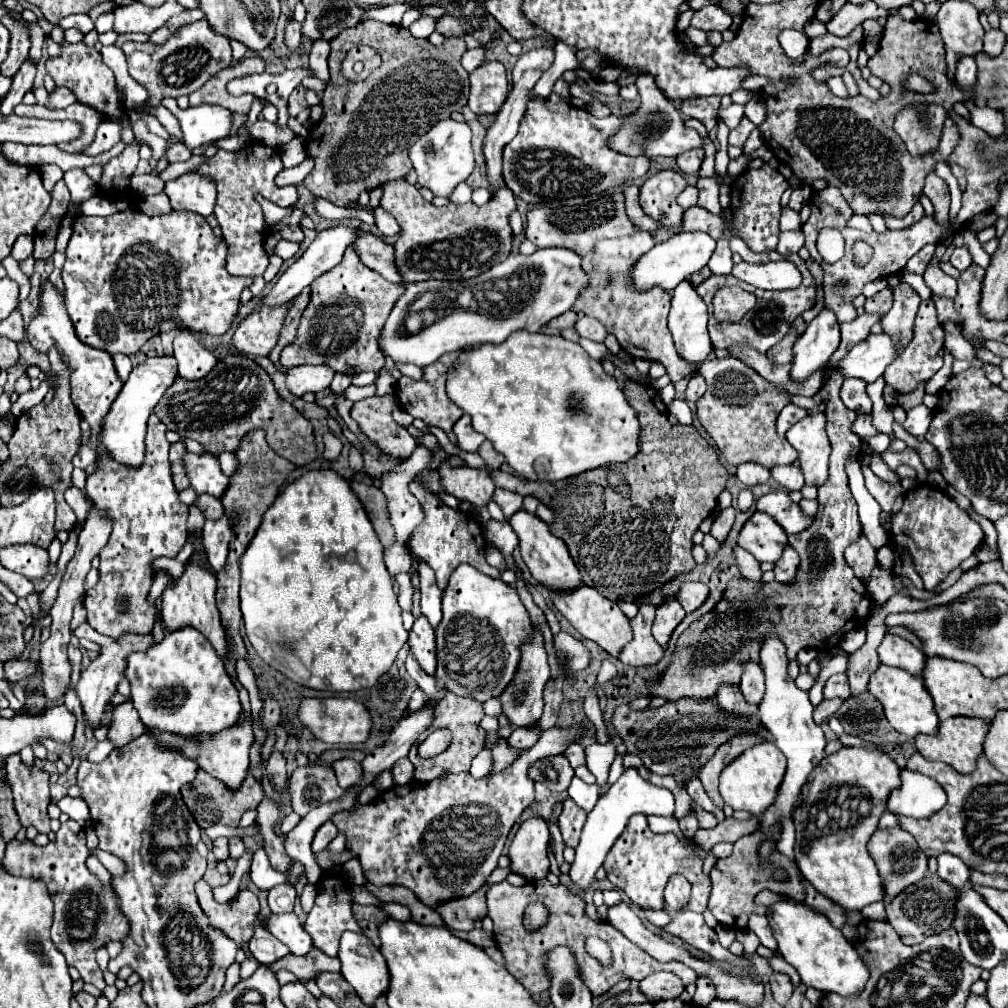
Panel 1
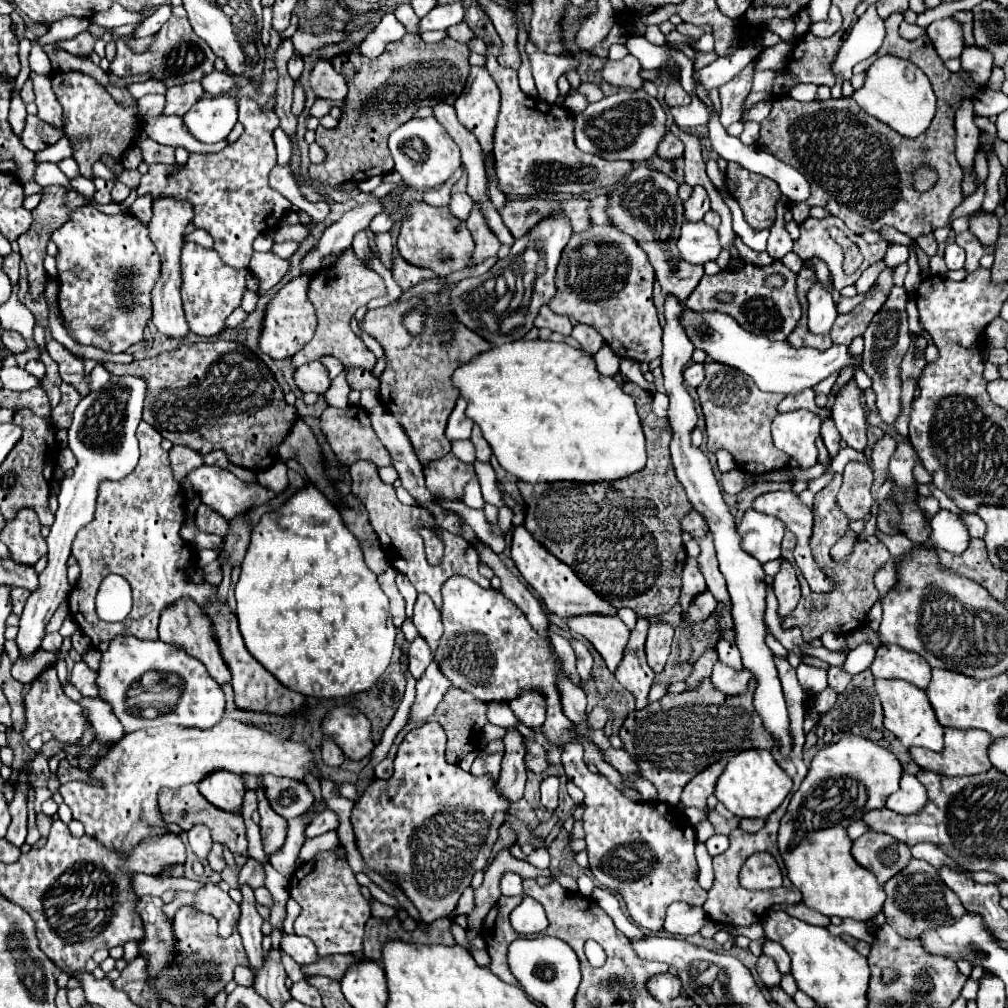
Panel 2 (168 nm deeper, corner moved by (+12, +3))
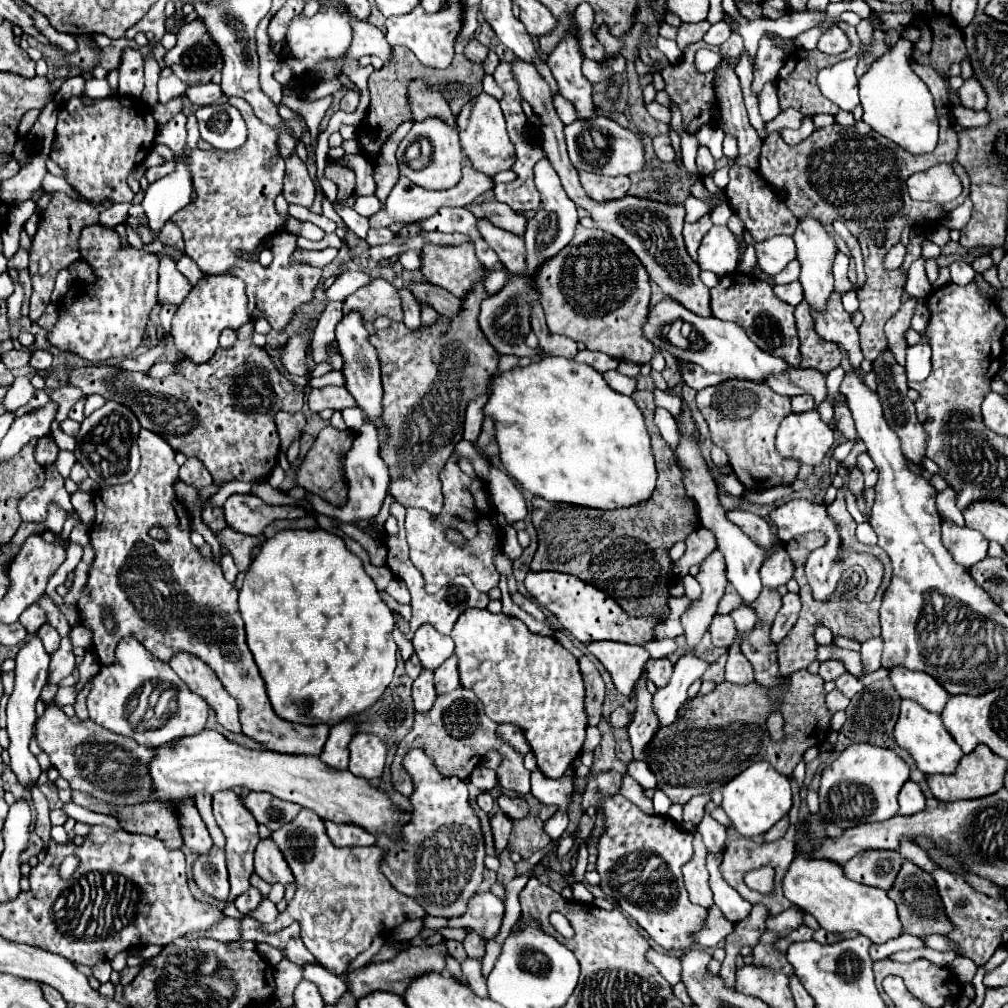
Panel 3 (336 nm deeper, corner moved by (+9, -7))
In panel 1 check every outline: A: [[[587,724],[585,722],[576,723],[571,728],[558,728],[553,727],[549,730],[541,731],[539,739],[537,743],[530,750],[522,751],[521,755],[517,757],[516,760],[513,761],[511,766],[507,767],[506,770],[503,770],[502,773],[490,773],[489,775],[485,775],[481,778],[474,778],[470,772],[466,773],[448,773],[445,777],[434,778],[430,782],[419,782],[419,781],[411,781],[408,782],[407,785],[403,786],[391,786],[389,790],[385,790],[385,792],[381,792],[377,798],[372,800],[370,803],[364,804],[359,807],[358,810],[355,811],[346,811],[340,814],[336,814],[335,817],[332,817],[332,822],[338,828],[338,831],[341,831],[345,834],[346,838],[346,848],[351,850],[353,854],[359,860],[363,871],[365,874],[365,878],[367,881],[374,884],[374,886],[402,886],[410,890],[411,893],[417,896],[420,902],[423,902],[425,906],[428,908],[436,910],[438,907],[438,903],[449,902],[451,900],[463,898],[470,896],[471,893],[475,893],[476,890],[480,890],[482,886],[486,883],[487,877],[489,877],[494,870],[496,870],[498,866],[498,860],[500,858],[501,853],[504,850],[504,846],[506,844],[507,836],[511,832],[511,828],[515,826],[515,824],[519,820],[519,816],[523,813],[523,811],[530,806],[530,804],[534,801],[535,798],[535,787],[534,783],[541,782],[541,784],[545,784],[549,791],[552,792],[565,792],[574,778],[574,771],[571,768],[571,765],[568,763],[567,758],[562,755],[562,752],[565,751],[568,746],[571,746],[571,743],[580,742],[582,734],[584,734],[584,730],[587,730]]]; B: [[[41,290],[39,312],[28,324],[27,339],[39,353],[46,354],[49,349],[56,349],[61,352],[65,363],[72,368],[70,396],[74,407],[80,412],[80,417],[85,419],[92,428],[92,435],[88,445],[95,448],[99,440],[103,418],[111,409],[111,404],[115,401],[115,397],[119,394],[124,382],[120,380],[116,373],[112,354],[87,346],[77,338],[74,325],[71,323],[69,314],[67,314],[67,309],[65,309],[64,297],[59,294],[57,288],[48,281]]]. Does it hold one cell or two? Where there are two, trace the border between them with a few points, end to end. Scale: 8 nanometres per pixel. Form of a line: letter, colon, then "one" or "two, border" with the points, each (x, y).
A: two, border (561, 754), (542, 757), (528, 770), (527, 773), (534, 782)
B: one

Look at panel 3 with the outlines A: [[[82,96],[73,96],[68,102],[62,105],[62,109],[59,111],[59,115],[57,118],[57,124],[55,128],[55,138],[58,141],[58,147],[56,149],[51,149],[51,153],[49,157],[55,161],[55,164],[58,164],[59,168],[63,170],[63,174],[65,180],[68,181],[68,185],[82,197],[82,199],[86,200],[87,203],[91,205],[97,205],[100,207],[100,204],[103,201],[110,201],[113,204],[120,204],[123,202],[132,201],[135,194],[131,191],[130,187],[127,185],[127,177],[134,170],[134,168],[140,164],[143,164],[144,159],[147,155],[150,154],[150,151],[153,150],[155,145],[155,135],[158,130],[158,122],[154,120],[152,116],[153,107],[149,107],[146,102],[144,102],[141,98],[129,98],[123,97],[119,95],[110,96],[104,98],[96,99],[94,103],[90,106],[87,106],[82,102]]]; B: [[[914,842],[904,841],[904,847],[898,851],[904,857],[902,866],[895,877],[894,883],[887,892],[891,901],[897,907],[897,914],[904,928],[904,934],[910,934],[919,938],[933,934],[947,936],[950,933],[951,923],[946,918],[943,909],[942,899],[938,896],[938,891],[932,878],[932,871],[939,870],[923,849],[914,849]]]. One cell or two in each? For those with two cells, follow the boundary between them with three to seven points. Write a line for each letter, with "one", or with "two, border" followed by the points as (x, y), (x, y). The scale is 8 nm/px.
A: one
B: two, border (904, 860), (911, 860), (930, 874)

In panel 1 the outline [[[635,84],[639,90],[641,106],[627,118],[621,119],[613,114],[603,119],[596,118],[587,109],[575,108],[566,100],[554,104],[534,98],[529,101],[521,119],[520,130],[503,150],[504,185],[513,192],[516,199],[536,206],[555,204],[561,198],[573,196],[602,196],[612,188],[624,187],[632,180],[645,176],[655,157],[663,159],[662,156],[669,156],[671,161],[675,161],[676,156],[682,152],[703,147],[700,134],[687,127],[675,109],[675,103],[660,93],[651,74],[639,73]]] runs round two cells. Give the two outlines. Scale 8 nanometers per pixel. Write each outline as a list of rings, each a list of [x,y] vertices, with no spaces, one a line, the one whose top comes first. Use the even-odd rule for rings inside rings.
[[[639,73],[635,84],[639,90],[641,106],[627,118],[620,119],[620,126],[615,135],[610,135],[610,138],[606,140],[610,150],[618,151],[618,154],[626,156],[645,156],[653,162],[652,159],[655,157],[663,159],[662,156],[669,156],[671,161],[675,161],[676,156],[682,152],[703,147],[700,134],[695,129],[687,127],[678,110],[675,109],[675,103],[660,93],[651,74]]]
[[[532,99],[521,119],[520,130],[503,150],[502,175],[504,185],[513,192],[518,201],[525,201],[531,206],[558,203],[561,198],[573,196],[602,196],[612,188],[624,187],[636,178],[647,174],[652,162],[645,156],[626,156],[610,150],[606,140],[615,135],[620,126],[620,118],[611,114],[603,119],[596,118],[587,109],[575,108],[569,101],[559,103],[540,102]]]

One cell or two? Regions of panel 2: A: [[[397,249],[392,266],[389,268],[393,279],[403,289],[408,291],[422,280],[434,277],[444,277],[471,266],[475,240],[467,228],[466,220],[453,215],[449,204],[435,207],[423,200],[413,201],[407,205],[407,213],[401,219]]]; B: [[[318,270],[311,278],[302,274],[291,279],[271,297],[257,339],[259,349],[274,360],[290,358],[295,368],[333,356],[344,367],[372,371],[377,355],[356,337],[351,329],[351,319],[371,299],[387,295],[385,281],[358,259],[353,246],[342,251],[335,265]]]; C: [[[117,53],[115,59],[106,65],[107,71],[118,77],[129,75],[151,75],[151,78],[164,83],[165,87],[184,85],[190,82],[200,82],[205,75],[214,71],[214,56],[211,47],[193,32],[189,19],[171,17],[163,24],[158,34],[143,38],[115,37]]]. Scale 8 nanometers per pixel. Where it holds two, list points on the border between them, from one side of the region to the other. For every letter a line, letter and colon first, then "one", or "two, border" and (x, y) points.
A: two, border (399, 254), (406, 262), (421, 269), (428, 269), (436, 276)
B: two, border (310, 278), (306, 296), (315, 311), (315, 330), (309, 340), (290, 358)
C: two, border (156, 34), (153, 42), (140, 53), (132, 50), (126, 44), (124, 37)

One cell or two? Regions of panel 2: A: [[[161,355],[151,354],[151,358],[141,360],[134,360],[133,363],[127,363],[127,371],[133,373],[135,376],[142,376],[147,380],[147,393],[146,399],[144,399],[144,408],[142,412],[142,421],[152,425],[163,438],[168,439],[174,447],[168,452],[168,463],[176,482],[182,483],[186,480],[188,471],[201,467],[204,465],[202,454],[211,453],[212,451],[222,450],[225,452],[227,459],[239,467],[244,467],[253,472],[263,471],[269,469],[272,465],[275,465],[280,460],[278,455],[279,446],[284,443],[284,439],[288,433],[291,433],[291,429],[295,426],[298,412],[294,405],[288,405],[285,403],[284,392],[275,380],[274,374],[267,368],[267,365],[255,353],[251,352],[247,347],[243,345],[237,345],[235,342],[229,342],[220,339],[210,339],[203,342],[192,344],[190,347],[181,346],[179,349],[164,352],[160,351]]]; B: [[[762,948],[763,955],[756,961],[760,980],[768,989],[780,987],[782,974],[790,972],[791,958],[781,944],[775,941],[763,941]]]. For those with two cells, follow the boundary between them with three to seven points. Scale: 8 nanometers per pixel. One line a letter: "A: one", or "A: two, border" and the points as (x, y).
A: two, border (174, 446), (176, 444), (185, 444), (202, 453)
B: two, border (763, 955), (765, 954), (774, 960), (781, 974)

